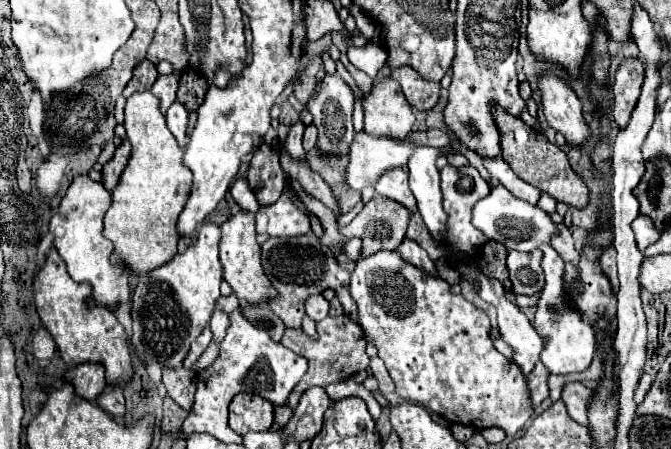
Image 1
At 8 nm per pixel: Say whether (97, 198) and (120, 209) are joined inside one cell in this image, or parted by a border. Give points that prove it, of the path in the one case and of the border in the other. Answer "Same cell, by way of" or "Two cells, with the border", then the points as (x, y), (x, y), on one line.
Two cells, with the border (112, 192), (111, 207), (109, 207), (104, 218), (103, 235), (114, 245), (112, 264), (126, 268), (130, 276)

